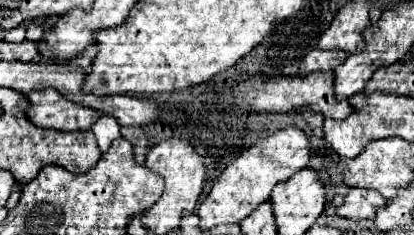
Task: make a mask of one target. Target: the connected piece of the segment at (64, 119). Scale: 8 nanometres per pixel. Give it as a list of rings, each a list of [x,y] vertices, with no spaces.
[[[54,89],[34,91],[28,95],[28,101],[30,101],[30,109],[28,109],[30,121],[44,129],[88,131],[92,123],[98,119],[98,111],[76,105],[68,101],[64,95],[58,95],[58,91]]]

